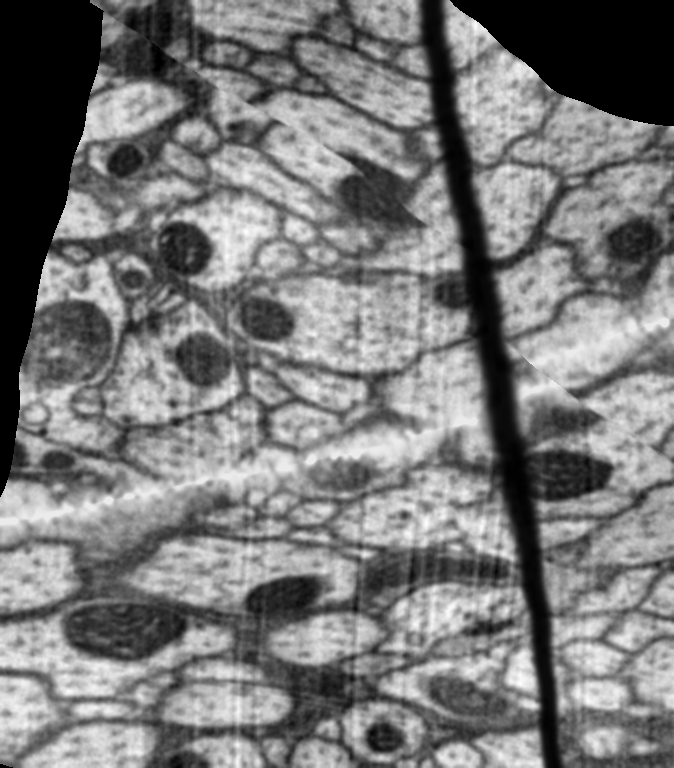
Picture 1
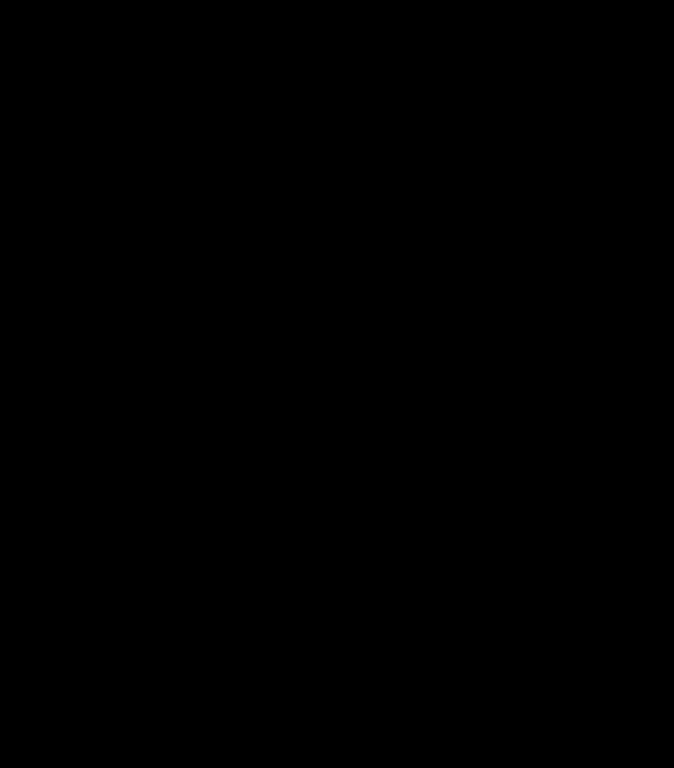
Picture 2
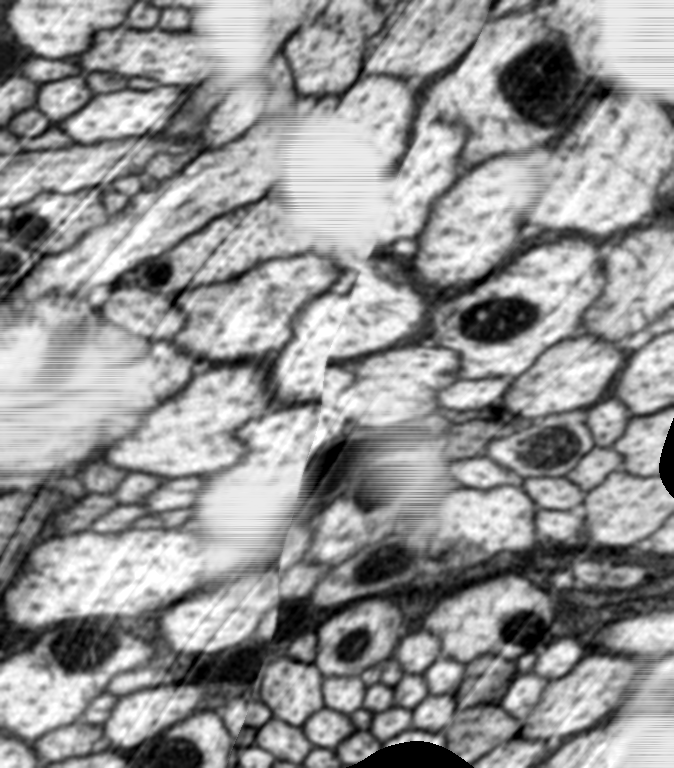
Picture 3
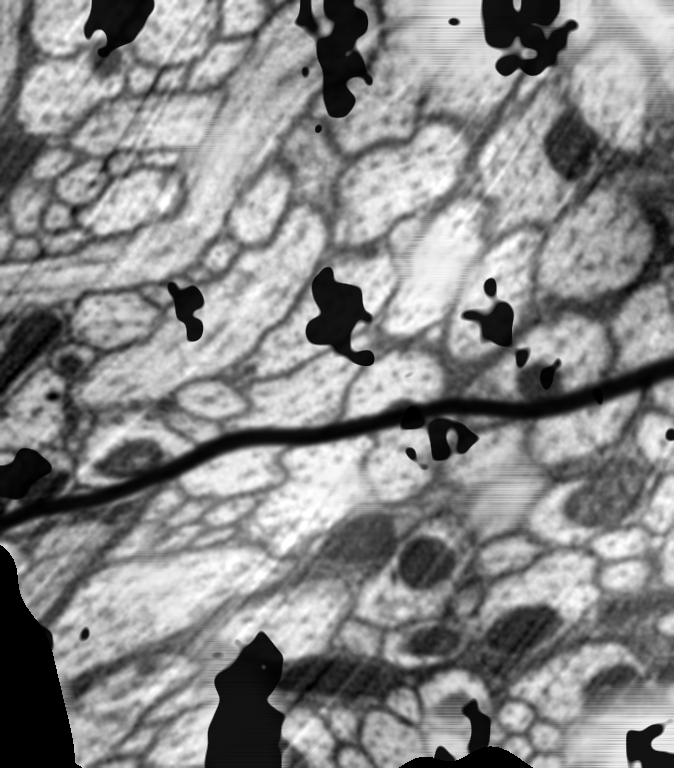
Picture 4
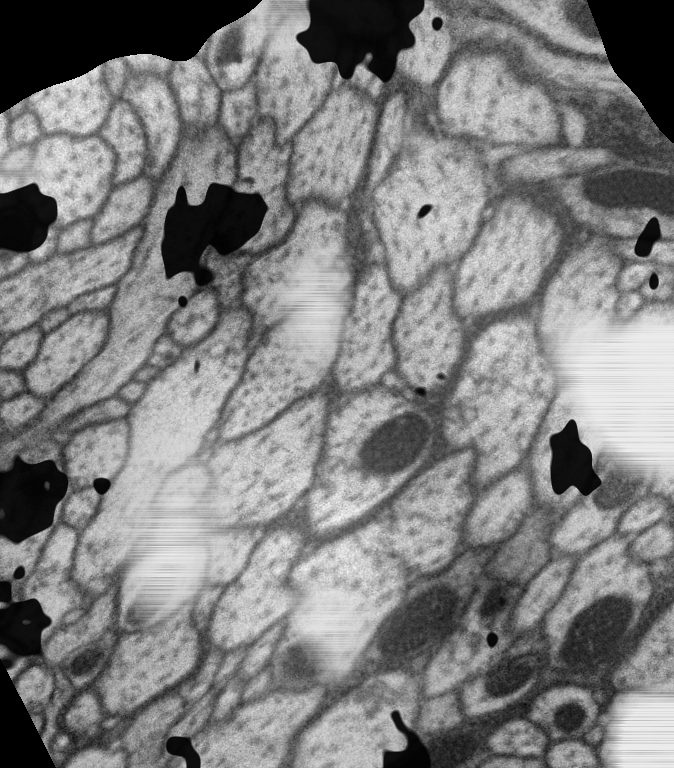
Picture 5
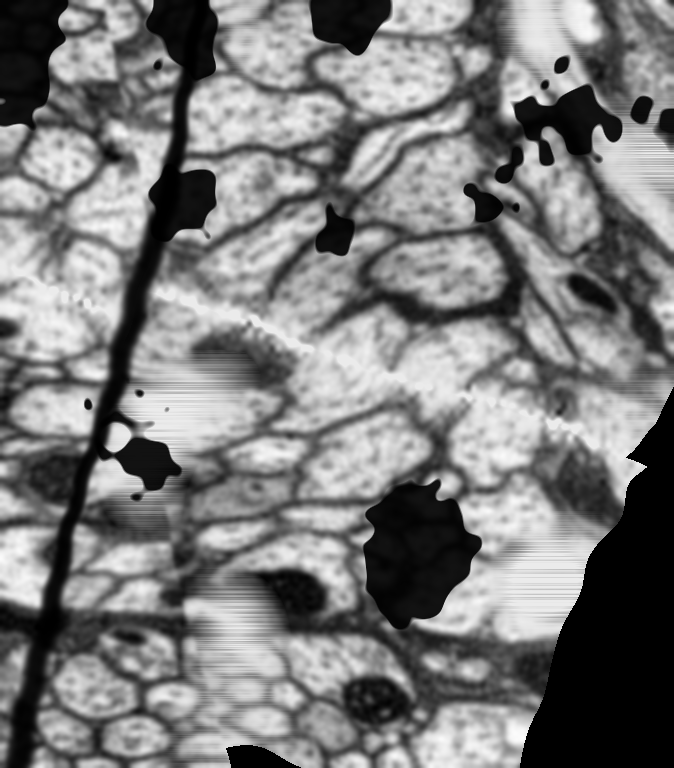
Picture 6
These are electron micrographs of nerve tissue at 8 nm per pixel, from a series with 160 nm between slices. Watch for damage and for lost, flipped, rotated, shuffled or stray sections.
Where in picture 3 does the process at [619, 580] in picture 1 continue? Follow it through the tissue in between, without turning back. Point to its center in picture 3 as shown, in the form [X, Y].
[553, 449]

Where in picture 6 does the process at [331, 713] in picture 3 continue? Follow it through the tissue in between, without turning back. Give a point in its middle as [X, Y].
[133, 737]

